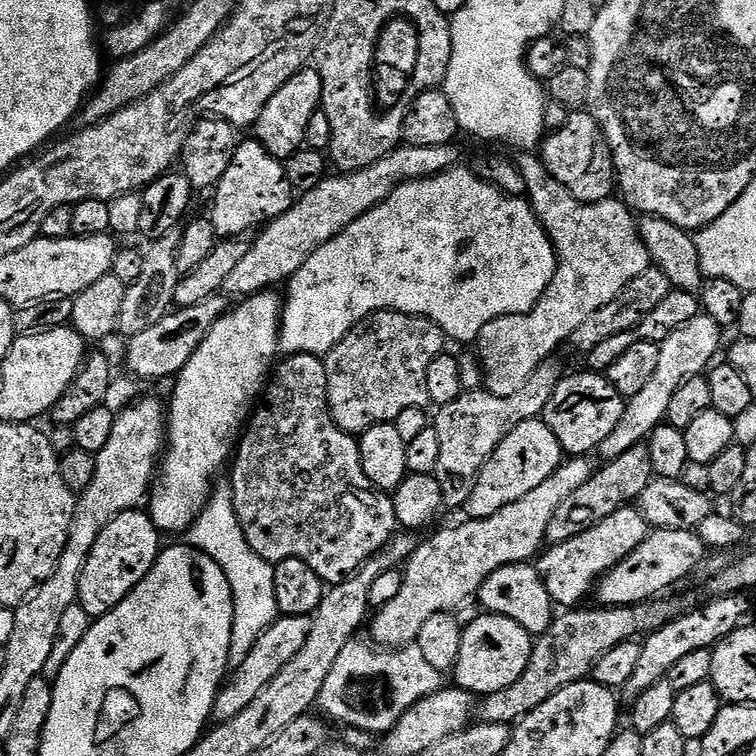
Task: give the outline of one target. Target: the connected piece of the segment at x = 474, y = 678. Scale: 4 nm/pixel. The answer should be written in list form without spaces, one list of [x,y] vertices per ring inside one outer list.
[[[480,614],[477,620],[467,622],[461,638],[461,652],[457,656],[454,669],[455,687],[464,688],[467,692],[483,698],[506,690],[522,678],[526,666],[532,657],[534,637],[527,632],[514,618]]]

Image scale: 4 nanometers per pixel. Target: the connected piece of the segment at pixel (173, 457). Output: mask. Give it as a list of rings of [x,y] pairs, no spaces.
[[[272,290],[259,292],[257,296],[249,296],[241,299],[240,304],[233,307],[222,318],[218,318],[218,322],[214,322],[214,326],[206,334],[206,338],[202,342],[202,346],[198,346],[198,350],[194,350],[194,354],[190,358],[190,362],[186,362],[186,366],[175,377],[176,389],[172,392],[172,408],[170,404],[170,415],[166,420],[166,451],[162,456],[162,463],[158,468],[158,483],[151,489],[150,504],[152,500],[152,508],[150,507],[150,515],[154,526],[162,533],[180,532],[187,533],[188,528],[202,514],[202,510],[208,504],[208,498],[212,494],[216,475],[220,472],[220,467],[229,463],[230,457],[235,453],[238,447],[238,441],[242,435],[242,429],[247,425],[253,411],[254,405],[261,399],[262,393],[274,371],[274,361],[280,352],[280,314],[282,311],[282,300],[277,293]]]

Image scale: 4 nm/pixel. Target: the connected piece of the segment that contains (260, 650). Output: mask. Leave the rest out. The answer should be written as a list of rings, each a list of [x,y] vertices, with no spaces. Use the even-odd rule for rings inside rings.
[[[280,616],[277,618],[260,635],[258,642],[254,642],[254,650],[246,654],[246,662],[242,662],[242,666],[238,666],[231,673],[227,683],[221,687],[212,707],[212,720],[223,722],[242,714],[242,710],[246,710],[246,706],[250,706],[250,702],[254,702],[254,698],[258,698],[258,694],[262,694],[262,690],[270,686],[273,678],[282,671],[282,666],[288,665],[296,657],[298,650],[302,650],[302,645],[306,643],[311,629],[312,616]]]

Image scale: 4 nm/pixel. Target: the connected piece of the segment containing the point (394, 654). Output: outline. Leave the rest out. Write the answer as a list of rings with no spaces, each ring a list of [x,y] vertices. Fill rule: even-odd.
[[[358,638],[346,644],[320,691],[318,706],[332,719],[348,726],[386,734],[408,709],[440,691],[444,678],[428,663],[416,644],[393,650],[376,649],[368,644]]]

